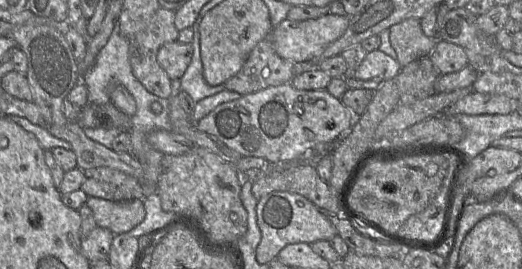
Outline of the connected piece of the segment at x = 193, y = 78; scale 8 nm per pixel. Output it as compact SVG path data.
M197 18L195 24L192 26L194 31L193 42L191 43L193 45L192 60L184 75L178 80L181 89L184 90L195 102L226 90L223 84L210 86L203 78L199 33L199 24L201 20L202 18Z

